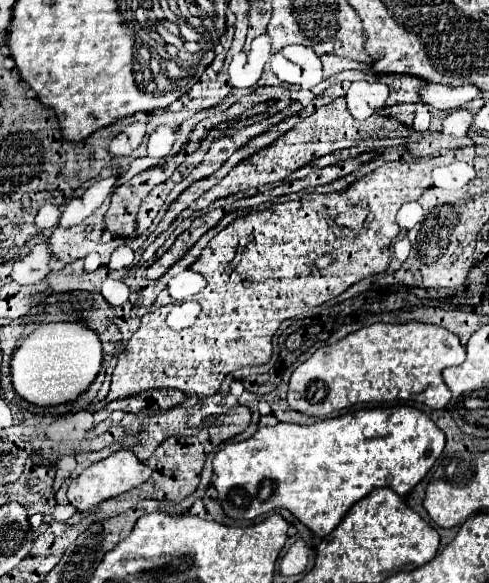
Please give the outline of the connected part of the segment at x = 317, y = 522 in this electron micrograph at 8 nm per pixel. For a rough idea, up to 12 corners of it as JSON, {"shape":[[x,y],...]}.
{"shape":[[415,407],[259,427],[215,455],[231,519],[289,509],[325,537],[401,497],[443,431]]}

